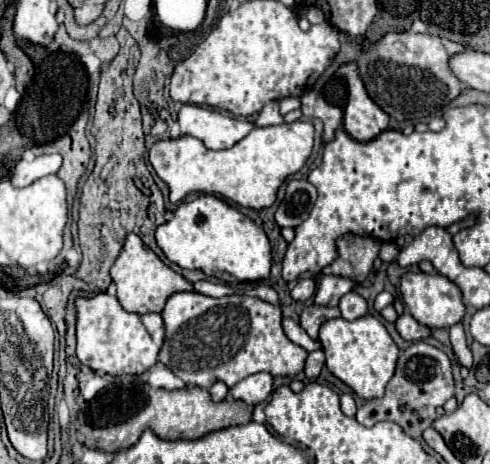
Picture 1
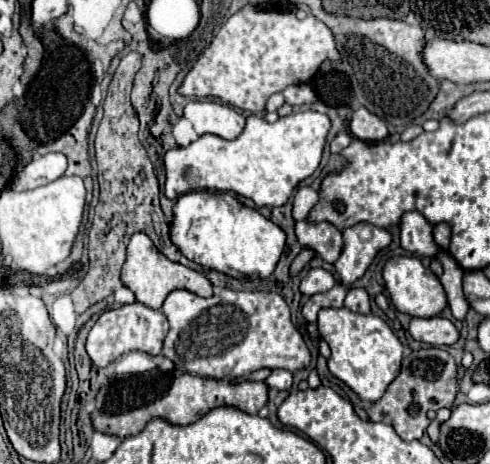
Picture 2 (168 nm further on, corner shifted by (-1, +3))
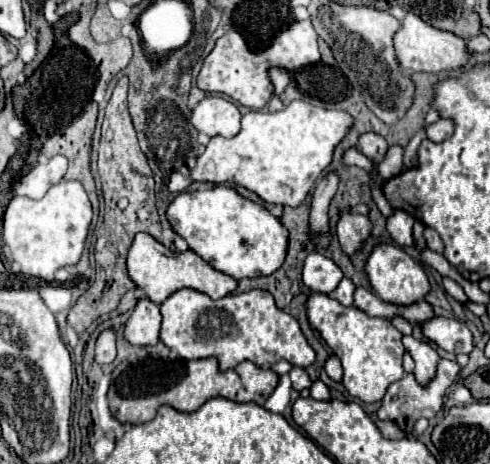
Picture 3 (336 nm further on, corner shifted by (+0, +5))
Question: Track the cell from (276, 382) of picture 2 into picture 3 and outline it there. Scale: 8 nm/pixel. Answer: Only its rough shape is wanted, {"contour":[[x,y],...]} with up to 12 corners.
{"contour":[[291,368],[289,380],[297,392],[311,386],[303,368]]}

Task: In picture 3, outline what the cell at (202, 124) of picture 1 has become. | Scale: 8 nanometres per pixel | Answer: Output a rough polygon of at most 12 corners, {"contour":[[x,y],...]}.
{"contour":[[207,96],[189,120],[207,136],[235,136],[241,112]]}

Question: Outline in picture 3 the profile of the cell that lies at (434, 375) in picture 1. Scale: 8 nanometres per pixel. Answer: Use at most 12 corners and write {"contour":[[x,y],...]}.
{"contour":[[441,358],[435,376],[419,384],[413,372],[387,388],[379,420],[407,436],[421,416],[443,408],[459,376],[457,362]]}

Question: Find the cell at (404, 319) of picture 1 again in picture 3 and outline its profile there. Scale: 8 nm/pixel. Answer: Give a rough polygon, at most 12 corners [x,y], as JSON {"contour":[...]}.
{"contour":[[433,316],[421,324],[447,352],[469,354],[473,336],[459,320]]}

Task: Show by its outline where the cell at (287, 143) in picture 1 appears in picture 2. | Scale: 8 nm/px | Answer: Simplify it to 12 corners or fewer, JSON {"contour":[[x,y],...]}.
{"contour":[[303,105],[166,152],[166,198],[236,192],[284,206],[330,118]]}

